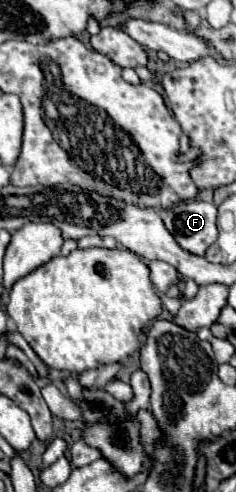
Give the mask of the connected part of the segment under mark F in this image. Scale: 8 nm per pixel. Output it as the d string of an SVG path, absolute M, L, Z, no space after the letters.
M180 202L164 212L164 226L190 254L204 256L218 238L216 206L212 202Z

